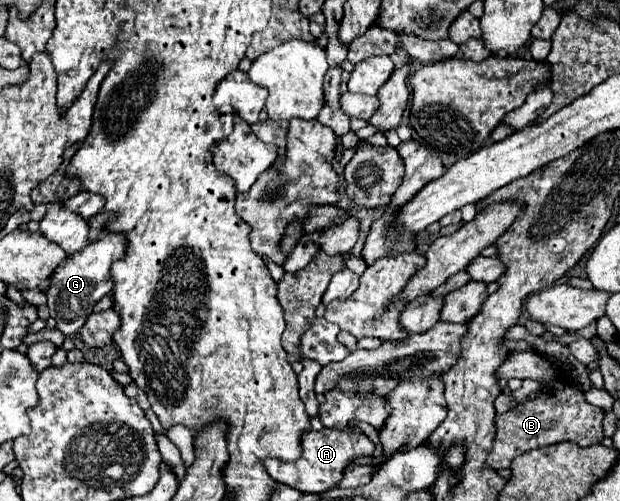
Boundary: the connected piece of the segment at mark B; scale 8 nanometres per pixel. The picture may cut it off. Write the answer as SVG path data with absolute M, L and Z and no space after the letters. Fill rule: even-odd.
M559 372L559 378L543 382L539 394L533 400L517 404L505 414L497 414L495 418L497 434L487 462L495 470L501 470L501 468L509 468L515 456L549 444L559 444L559 442L575 442L579 446L599 444L603 440L601 422L603 422L603 410L589 404L583 392L573 382L565 380L565 376Z

